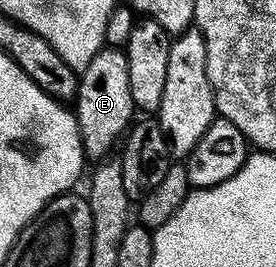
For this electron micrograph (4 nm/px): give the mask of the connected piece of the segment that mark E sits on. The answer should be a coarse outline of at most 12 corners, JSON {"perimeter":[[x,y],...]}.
{"perimeter":[[122,48],[80,72],[73,111],[100,162],[136,112]]}

